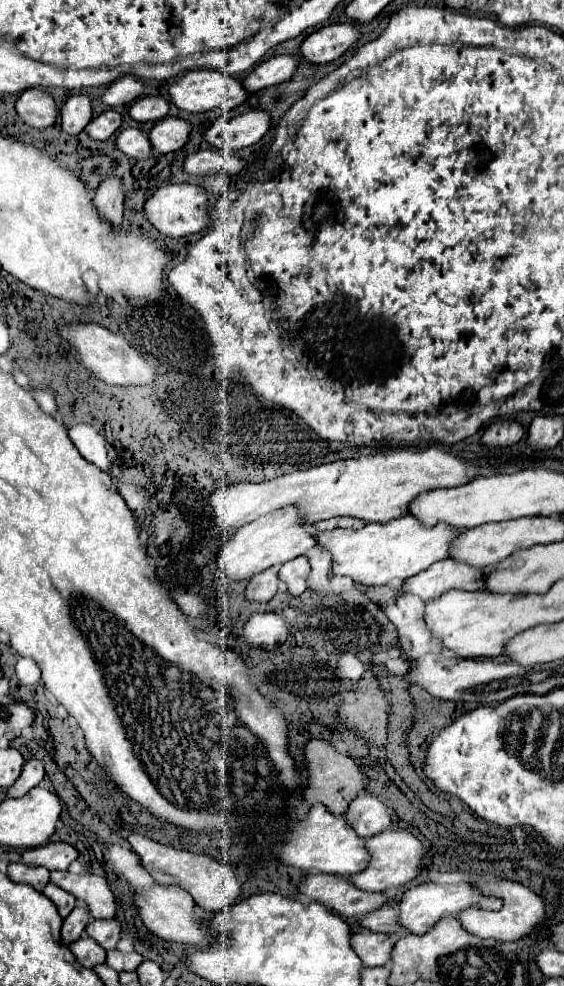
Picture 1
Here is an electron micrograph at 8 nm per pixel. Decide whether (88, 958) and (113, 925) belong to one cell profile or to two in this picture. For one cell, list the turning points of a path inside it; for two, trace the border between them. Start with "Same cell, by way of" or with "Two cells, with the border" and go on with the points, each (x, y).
Two cells, with the border (86, 935), (90, 936), (92, 939), (94, 939), (94, 941), (97, 941), (104, 949), (107, 950)

